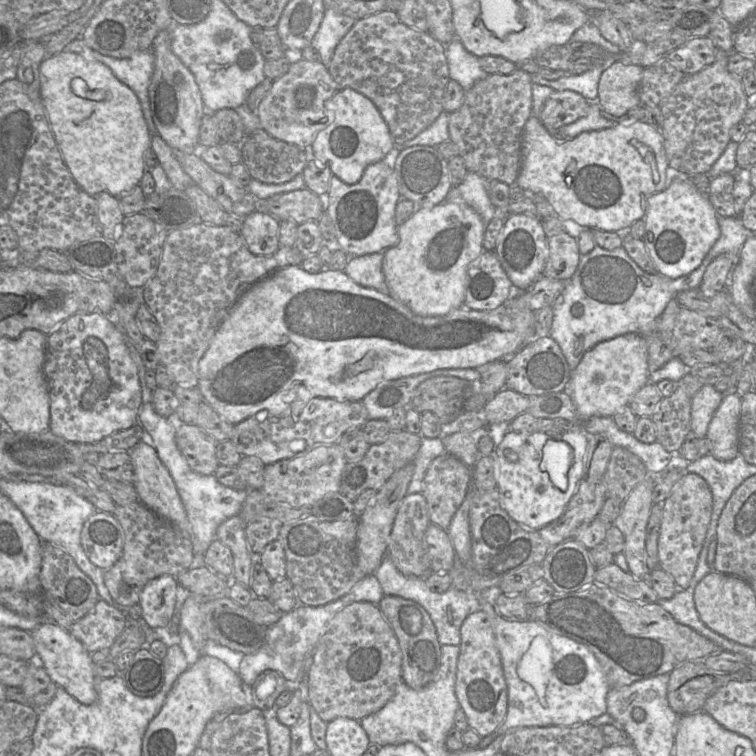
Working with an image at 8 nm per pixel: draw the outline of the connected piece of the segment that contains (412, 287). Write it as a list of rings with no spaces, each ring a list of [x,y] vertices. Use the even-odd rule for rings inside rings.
[[[444,201],[429,207],[417,207],[414,213],[402,224],[398,225],[398,242],[384,251],[382,270],[390,295],[397,301],[407,305],[414,313],[421,316],[441,316],[464,305],[466,278],[470,267],[478,260],[483,248],[486,224],[480,215],[470,206],[460,202]]]

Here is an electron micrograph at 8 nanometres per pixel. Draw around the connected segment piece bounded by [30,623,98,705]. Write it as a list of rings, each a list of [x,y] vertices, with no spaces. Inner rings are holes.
[[[55,623],[43,624],[30,633],[37,651],[37,662],[49,677],[80,703],[93,704],[98,698],[98,693],[95,688],[96,677],[93,672],[94,662],[91,659],[91,653],[68,630]]]

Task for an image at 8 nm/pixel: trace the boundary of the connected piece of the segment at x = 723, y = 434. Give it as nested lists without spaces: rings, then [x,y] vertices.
[[[726,395],[708,426],[706,437],[711,443],[710,454],[720,461],[730,461],[739,452],[739,420],[741,396]]]

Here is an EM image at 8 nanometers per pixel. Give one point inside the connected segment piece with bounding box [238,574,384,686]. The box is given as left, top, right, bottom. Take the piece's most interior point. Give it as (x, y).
(289, 646)

